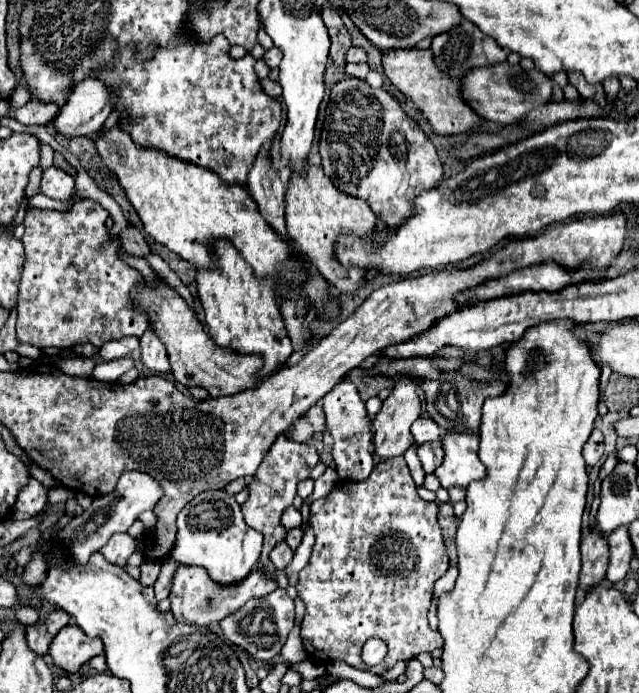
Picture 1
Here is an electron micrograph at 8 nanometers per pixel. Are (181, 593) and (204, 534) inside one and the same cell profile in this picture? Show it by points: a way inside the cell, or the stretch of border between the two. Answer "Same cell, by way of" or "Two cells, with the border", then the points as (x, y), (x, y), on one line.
Two cells, with the border (179, 565), (201, 566), (208, 573), (211, 581), (215, 582), (215, 585), (222, 586), (238, 585), (240, 582), (245, 581), (255, 569)

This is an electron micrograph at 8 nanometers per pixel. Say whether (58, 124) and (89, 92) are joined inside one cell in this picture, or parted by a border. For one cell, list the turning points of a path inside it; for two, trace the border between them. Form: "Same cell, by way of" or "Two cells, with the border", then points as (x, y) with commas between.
Same cell, by way of (76, 109)

